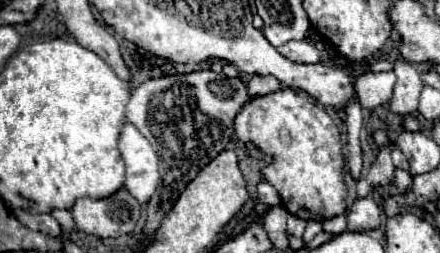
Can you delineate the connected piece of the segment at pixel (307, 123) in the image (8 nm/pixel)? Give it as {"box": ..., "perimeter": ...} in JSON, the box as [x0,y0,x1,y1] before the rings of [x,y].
{"box":[235,87,347,221],"perimeter":[[[285,87],[263,97],[253,97],[235,117],[235,135],[241,141],[251,141],[265,155],[277,157],[261,169],[261,175],[265,179],[265,173],[277,173],[277,193],[287,211],[299,219],[325,221],[345,209],[347,191],[341,173],[339,129],[305,91]]]}

